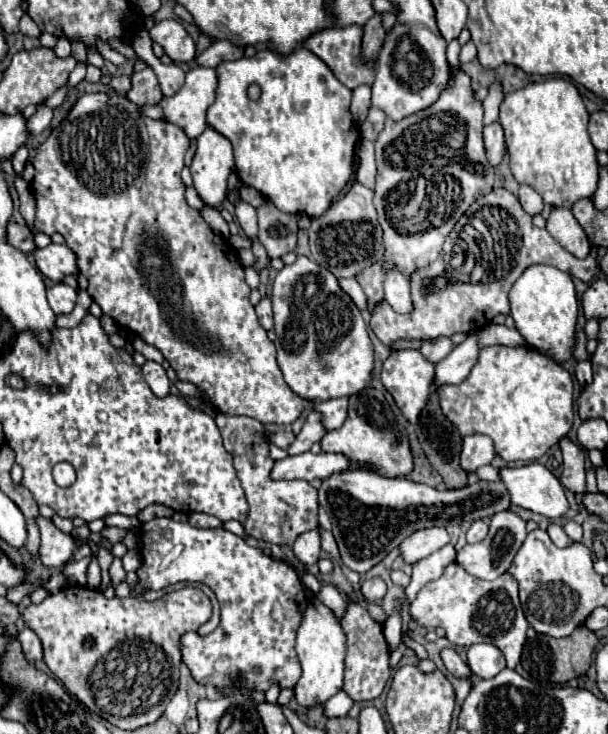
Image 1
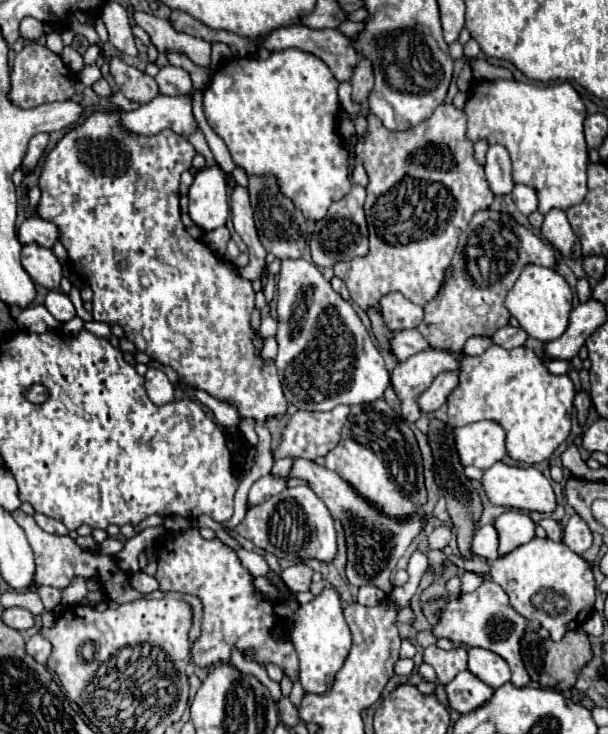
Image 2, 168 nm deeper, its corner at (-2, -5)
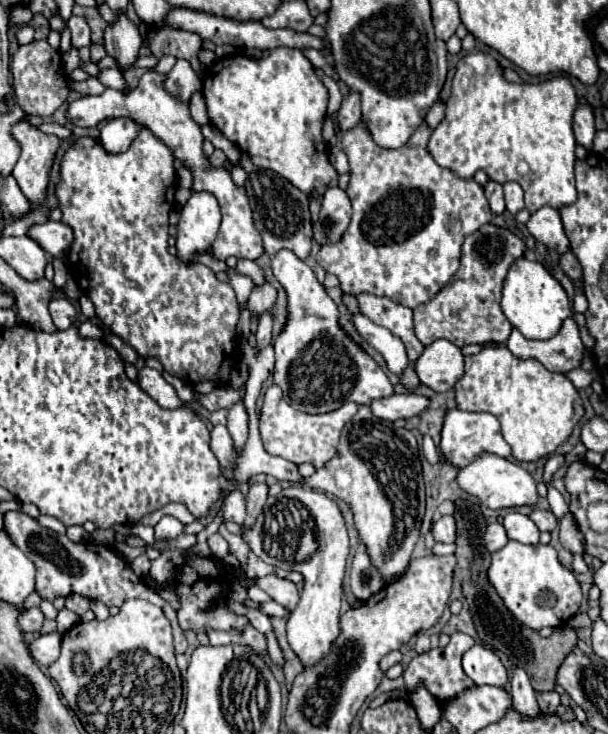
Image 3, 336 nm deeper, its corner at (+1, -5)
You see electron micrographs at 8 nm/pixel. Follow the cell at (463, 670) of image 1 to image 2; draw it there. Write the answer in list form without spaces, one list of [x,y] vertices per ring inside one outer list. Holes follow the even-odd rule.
[[[463,670],[445,686],[445,692],[453,710],[459,714],[471,714],[471,710],[483,706],[483,702],[487,702],[495,690],[473,676],[469,670]]]

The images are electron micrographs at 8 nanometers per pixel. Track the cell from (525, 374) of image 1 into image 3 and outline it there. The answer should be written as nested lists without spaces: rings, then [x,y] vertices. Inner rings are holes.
[[[506,346],[484,348],[480,354],[466,356],[464,376],[456,382],[454,394],[456,394],[456,408],[468,410],[468,412],[490,412],[500,420],[504,440],[510,444],[512,456],[518,462],[536,462],[544,456],[550,456],[558,448],[558,444],[562,444],[572,434],[574,426],[582,418],[582,404],[580,404],[580,410],[576,406],[580,398],[578,390],[564,374],[546,370],[534,358],[516,358]]]

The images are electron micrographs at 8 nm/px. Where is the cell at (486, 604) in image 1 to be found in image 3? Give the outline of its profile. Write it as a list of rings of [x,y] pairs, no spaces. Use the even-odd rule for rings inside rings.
[[[514,666],[512,680],[510,680],[510,694],[512,694],[514,706],[516,706],[516,710],[520,710],[520,714],[532,716],[532,714],[540,712],[536,696],[534,696],[534,688],[530,684],[530,678],[522,668]]]

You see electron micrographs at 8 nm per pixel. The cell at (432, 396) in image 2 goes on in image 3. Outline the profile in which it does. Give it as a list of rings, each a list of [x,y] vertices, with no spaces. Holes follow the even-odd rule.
[[[404,392],[404,394],[392,394],[388,398],[380,398],[370,404],[372,412],[388,422],[394,422],[398,418],[412,418],[420,416],[430,406],[430,398],[422,396],[418,392]]]

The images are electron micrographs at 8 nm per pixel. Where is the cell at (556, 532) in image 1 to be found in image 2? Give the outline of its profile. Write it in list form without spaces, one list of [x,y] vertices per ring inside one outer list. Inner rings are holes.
[[[543,518],[543,520],[539,520],[539,524],[545,528],[545,532],[547,532],[547,536],[551,540],[555,540],[555,542],[561,540],[561,526],[559,526],[559,522],[555,522],[553,518]]]

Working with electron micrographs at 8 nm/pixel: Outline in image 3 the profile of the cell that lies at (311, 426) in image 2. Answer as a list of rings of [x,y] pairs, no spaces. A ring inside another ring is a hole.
[[[270,386],[266,390],[264,406],[262,406],[262,414],[260,414],[260,434],[262,434],[264,448],[268,454],[286,458],[294,464],[312,462],[316,468],[320,468],[320,466],[324,466],[324,462],[328,462],[332,458],[332,454],[336,454],[340,430],[342,430],[344,422],[348,422],[348,418],[352,418],[352,414],[356,414],[356,410],[358,410],[358,404],[348,402],[334,412],[304,414],[304,412],[298,412],[292,406],[288,406],[288,402],[284,402],[282,390],[278,386]],[[282,414],[292,414],[292,420],[286,420],[286,416],[282,416]]]

